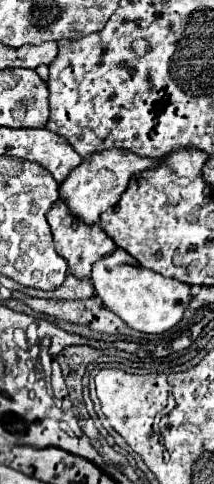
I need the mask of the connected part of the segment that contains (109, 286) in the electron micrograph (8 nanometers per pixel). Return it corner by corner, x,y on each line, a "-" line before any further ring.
115,249
113,253
97,259
91,271
91,283
103,305
121,317
131,329
143,333
163,333
181,321
189,301
189,285
177,279
167,279
151,269
141,267
129,253

